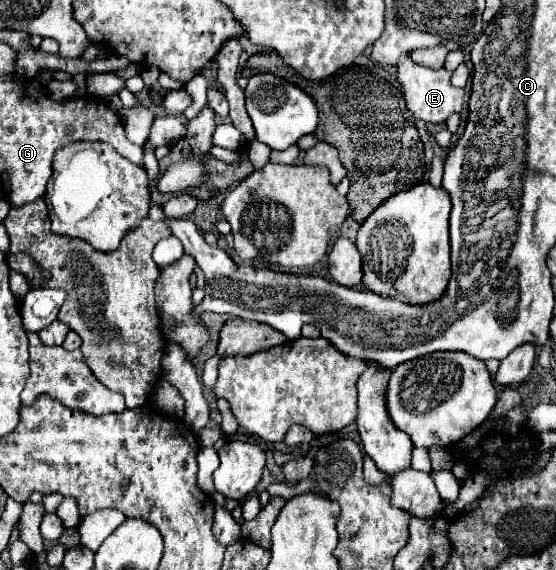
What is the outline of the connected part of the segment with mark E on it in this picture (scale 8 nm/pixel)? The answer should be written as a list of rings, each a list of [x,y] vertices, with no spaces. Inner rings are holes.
[[[409,53],[397,61],[397,81],[401,85],[401,95],[405,99],[407,109],[421,121],[433,123],[433,125],[445,125],[445,121],[453,113],[467,111],[469,105],[469,93],[467,89],[457,89],[451,85],[451,71],[447,69],[429,69],[423,65],[417,65]]]

